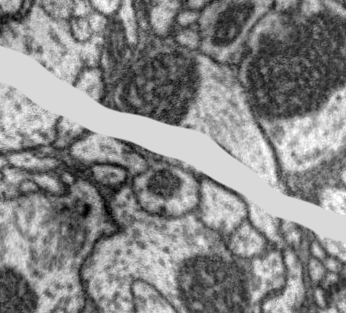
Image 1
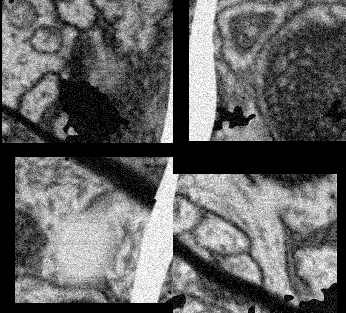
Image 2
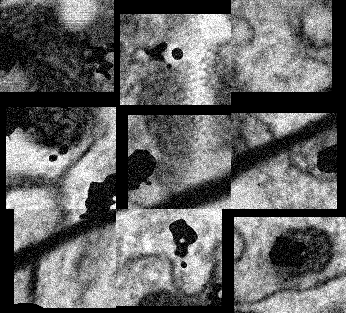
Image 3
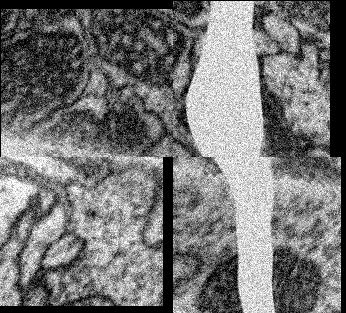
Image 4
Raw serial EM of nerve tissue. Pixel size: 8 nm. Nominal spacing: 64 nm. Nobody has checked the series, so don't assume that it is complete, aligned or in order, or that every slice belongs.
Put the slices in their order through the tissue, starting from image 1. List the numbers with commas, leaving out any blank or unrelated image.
1, 2, 3, 4

